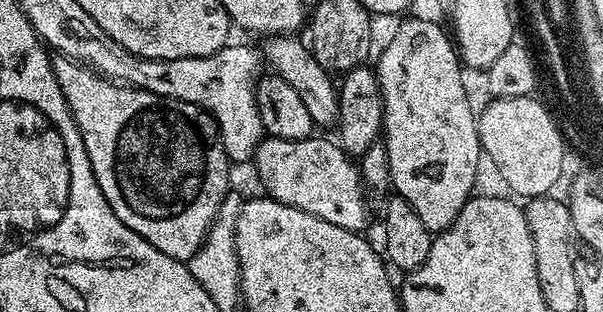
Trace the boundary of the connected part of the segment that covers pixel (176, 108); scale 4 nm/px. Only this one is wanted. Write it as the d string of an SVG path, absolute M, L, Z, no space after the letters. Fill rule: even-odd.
M63 56L52 58L52 71L82 136L94 180L98 180L102 196L106 196L110 208L114 208L114 216L118 216L126 228L138 232L142 240L154 244L158 252L166 252L166 256L187 263L204 242L218 208L229 191L230 159L224 151L220 128L212 115L207 114L201 106L113 82L97 74L92 67Z

